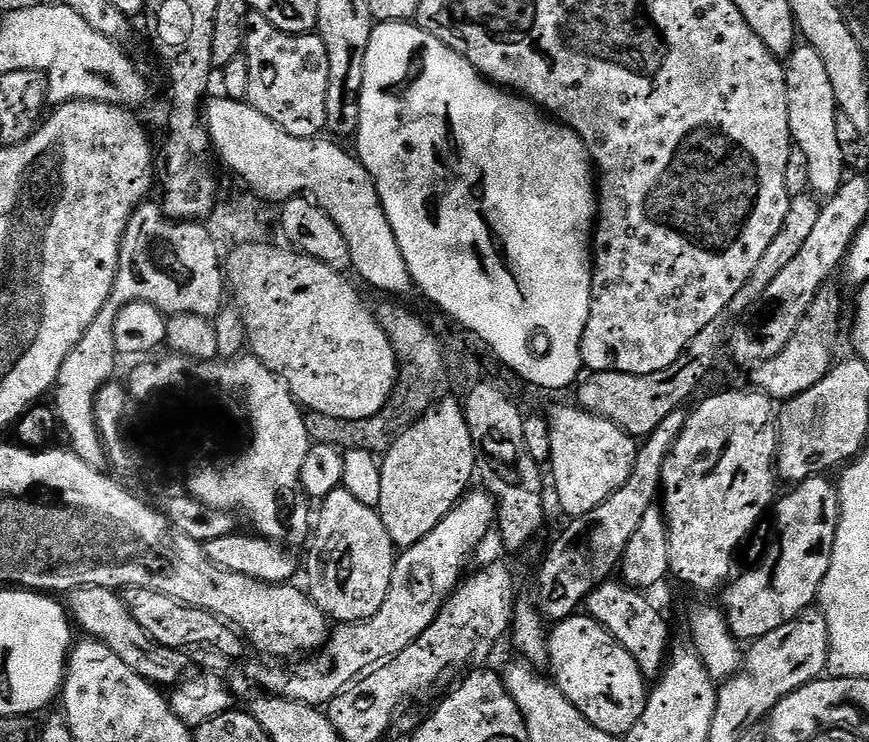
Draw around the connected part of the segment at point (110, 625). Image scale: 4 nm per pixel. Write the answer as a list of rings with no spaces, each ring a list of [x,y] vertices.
[[[86,586],[85,588],[74,588],[66,600],[66,608],[74,621],[75,627],[84,631],[85,637],[97,640],[106,645],[134,674],[146,678],[151,684],[157,686],[175,686],[185,679],[188,668],[188,660],[185,653],[179,648],[162,646],[134,622],[134,616],[124,604],[124,599],[119,591],[106,586]]]

